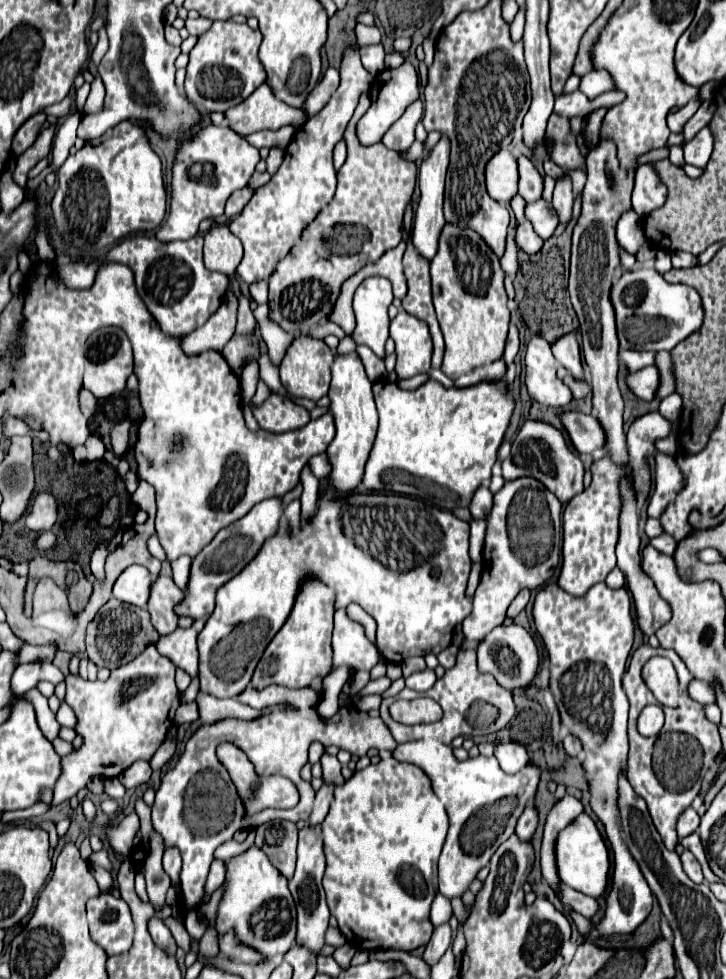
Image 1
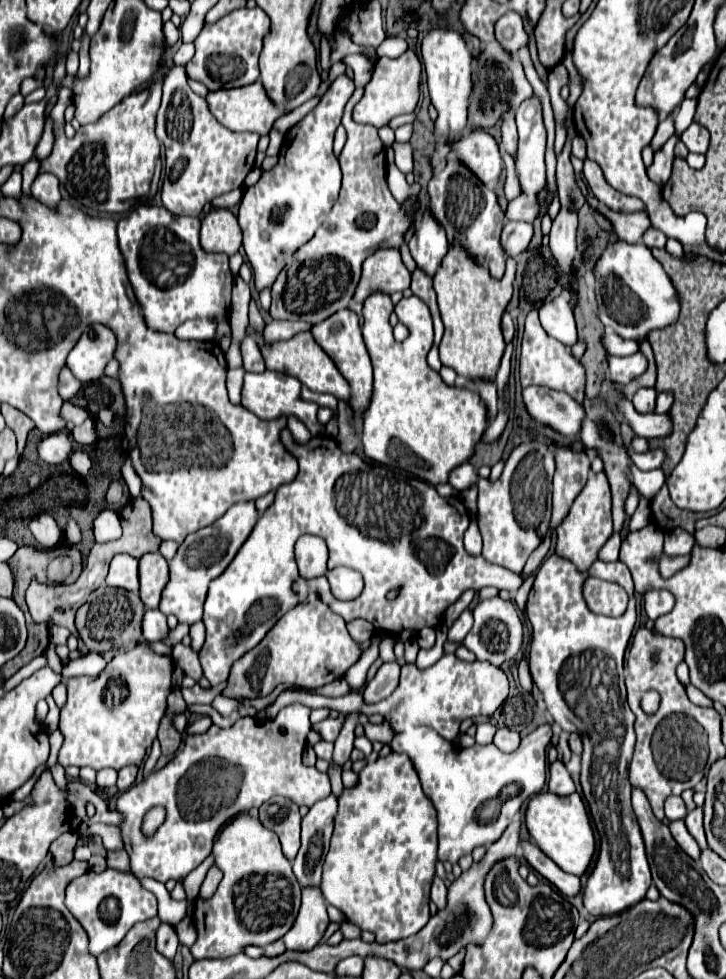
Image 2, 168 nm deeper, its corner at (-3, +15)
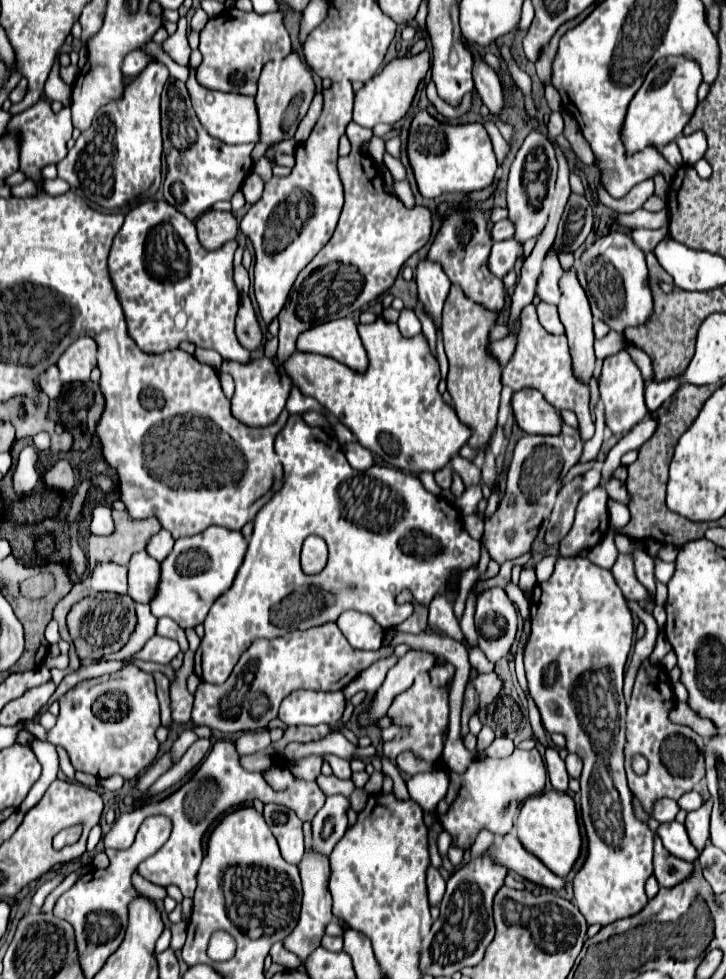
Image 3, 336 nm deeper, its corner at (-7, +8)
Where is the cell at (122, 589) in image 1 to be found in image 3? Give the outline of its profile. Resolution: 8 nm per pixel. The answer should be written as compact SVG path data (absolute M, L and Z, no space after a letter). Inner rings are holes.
M97 564L91 574L91 590L127 594L127 568L121 564Z

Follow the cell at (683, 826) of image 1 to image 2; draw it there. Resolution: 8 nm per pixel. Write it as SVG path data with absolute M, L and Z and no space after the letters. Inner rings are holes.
M667 797L667 801L665 801L665 817L669 821L673 821L673 819L683 819L685 815L687 815L687 811L685 811L683 799L681 797Z

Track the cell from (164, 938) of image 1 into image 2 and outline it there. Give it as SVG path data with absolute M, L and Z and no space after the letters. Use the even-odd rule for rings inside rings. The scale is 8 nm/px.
M163 923L157 931L157 951L167 957L169 961L173 961L175 953L177 953L177 947L179 947L179 939L177 939L177 933L175 933L175 927Z

